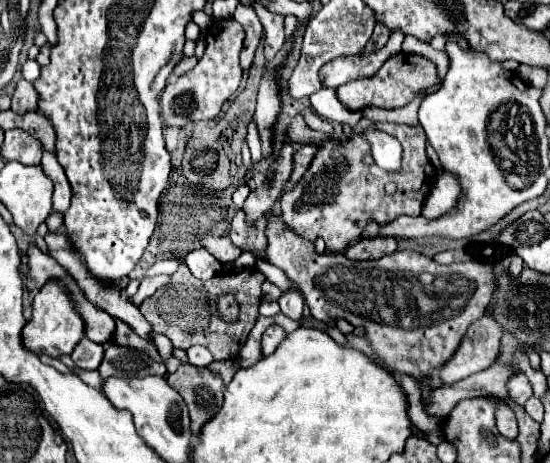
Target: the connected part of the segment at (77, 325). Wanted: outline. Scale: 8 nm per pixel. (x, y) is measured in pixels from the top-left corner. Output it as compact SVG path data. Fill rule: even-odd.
M49 280L33 298L33 318L23 328L23 344L33 352L45 352L53 358L71 354L75 344L85 336L85 322L77 312L71 292L63 282Z

